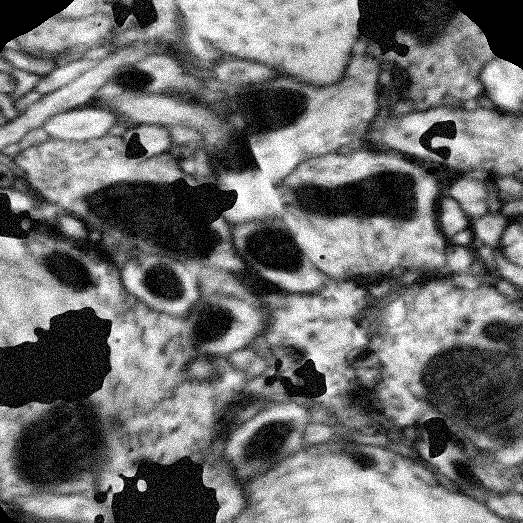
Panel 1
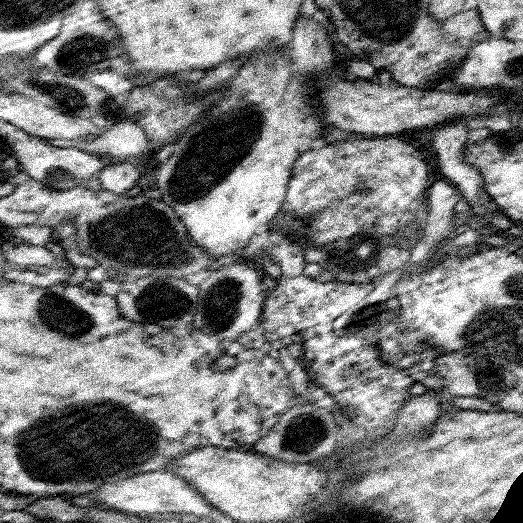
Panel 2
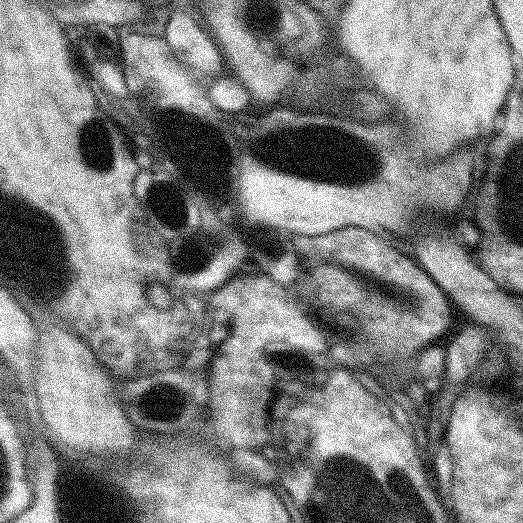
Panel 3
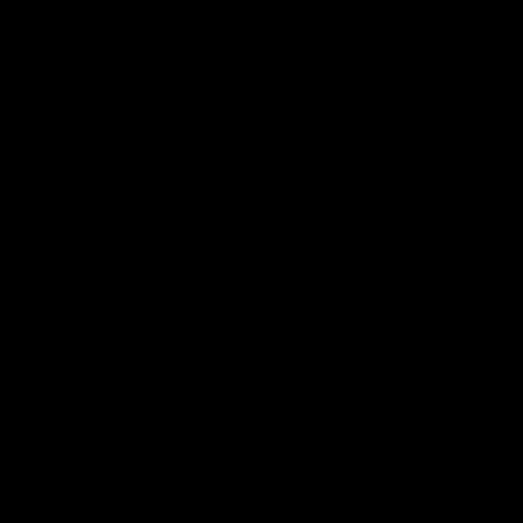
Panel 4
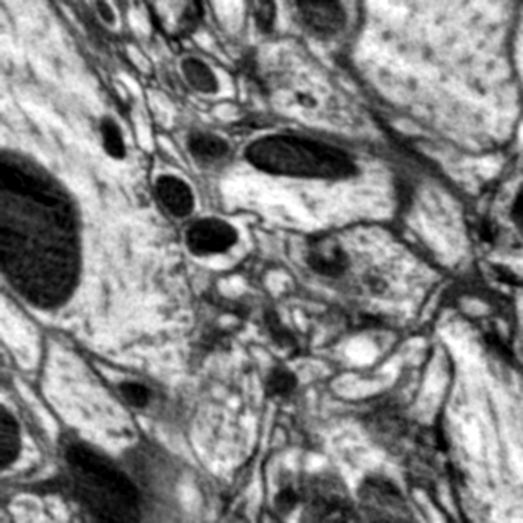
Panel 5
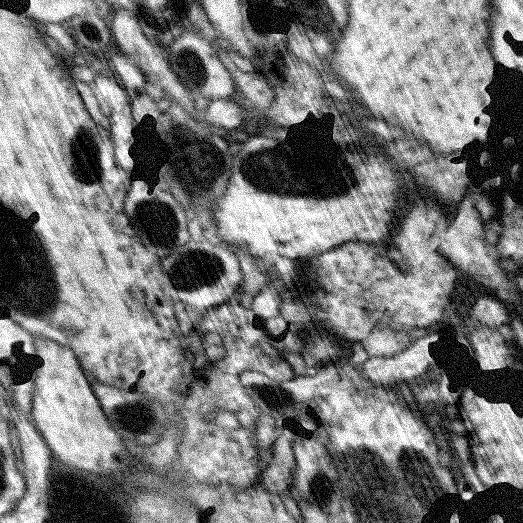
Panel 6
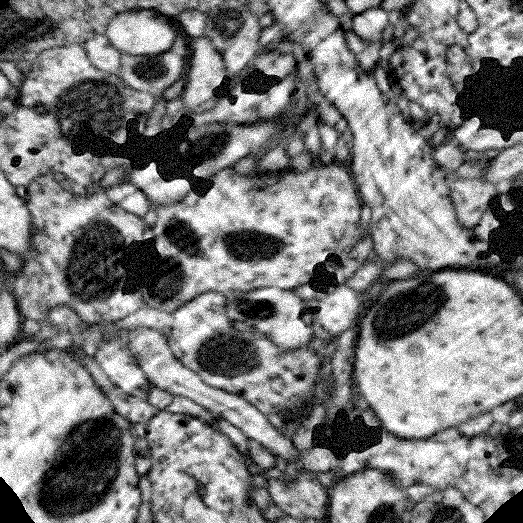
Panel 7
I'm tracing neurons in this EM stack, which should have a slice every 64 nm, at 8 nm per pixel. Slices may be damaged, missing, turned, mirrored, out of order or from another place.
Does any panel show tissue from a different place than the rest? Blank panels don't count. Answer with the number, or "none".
7

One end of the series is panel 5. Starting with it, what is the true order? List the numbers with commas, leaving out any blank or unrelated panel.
5, 6, 2, 3, 1

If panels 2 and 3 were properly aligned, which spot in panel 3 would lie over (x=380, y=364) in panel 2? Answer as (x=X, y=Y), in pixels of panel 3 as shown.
(x=266, y=407)

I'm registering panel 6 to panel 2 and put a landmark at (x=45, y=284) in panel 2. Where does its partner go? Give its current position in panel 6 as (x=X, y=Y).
(x=99, y=121)

